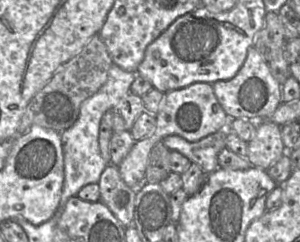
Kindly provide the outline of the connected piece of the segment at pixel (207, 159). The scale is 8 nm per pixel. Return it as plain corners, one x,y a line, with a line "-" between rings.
229,122
218,132
210,134
199,141
187,141
179,136
167,136
161,143
170,150
175,150
196,164
205,173
211,173
221,168
218,154
225,149
227,134
233,134

